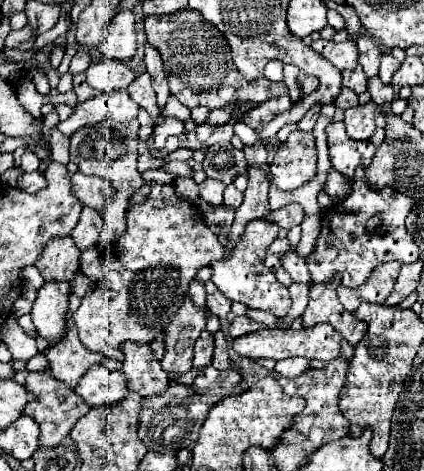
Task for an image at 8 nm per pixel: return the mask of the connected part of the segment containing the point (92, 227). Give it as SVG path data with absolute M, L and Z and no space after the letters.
M83 207L79 223L71 231L71 237L73 237L75 245L79 247L79 251L85 251L85 249L93 247L101 229L103 229L103 217L101 217L101 213L93 211L91 207Z

